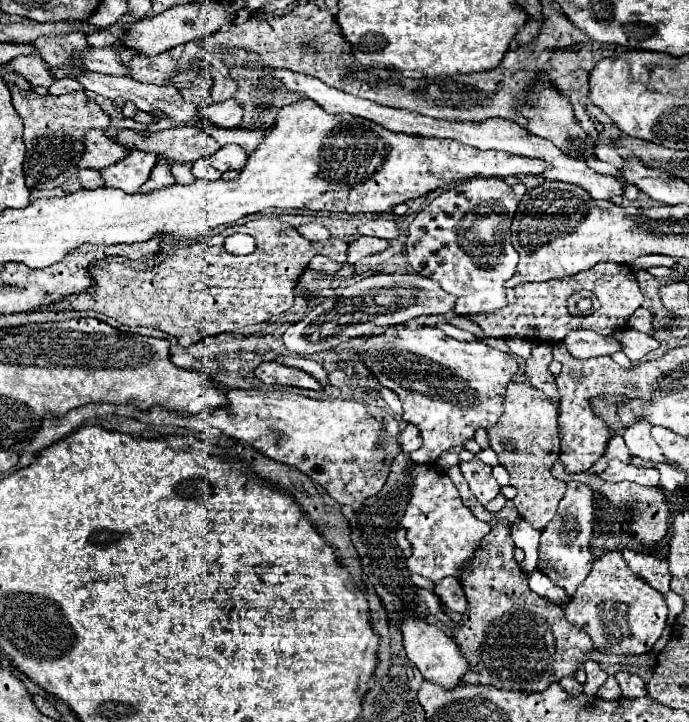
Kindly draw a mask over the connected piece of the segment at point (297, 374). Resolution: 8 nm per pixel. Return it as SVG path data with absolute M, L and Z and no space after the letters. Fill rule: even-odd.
M263 362L255 370L255 376L265 384L283 384L283 386L297 386L297 388L307 388L307 390L323 390L323 384L319 384L311 374L299 368L279 364L279 362Z

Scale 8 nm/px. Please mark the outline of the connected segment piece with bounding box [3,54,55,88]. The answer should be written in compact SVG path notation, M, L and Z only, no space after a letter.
M37 54L13 58L3 68L9 70L9 72L15 72L19 76L23 76L33 88L37 88L37 86L51 86L55 82L55 78L49 74L47 62L43 62L43 58L39 58Z

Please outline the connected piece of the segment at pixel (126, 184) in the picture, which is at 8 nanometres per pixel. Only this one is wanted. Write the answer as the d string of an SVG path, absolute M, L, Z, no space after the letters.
M129 150L129 154L123 160L99 172L105 180L105 186L121 188L127 194L135 194L149 179L151 168L155 166L157 160L157 154L143 152L143 150Z

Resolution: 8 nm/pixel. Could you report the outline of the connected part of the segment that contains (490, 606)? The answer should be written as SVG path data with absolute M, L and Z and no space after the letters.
M499 522L491 534L483 538L479 550L475 550L475 558L467 562L467 574L463 574L461 580L469 608L463 614L463 622L453 630L453 638L469 662L463 684L491 684L507 690L541 692L563 676L575 676L577 666L585 664L587 658L599 664L647 666L647 654L615 656L599 652L587 632L565 620L561 606L553 606L549 600L529 590L521 566L501 544L513 544L509 524L505 522Z

